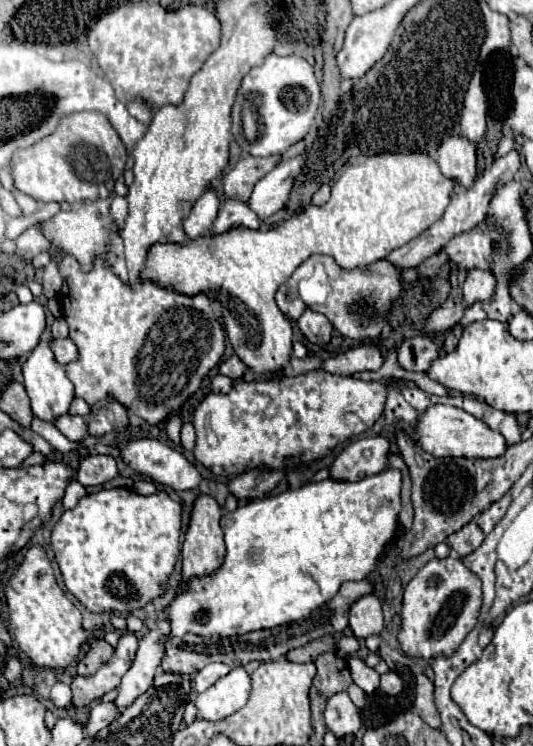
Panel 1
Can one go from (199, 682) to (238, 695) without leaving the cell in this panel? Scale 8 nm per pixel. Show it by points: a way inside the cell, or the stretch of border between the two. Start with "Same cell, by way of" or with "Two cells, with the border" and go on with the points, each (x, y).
Two cells, with the border (197, 692), (207, 690), (218, 679), (228, 675), (231, 668)

